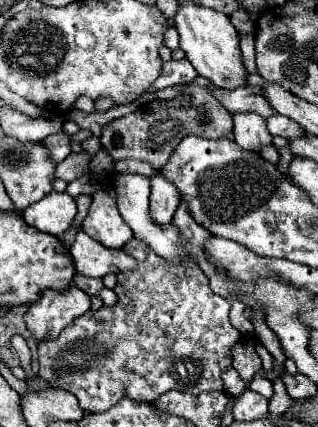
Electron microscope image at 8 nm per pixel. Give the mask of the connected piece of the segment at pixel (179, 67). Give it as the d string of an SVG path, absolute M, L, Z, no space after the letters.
M181 59L181 61L167 61L163 63L163 69L161 69L161 75L155 79L155 83L151 85L153 91L159 91L159 89L165 89L165 87L171 87L171 85L177 85L177 83L189 83L197 77L197 71L193 69L193 65L187 61L187 59Z

